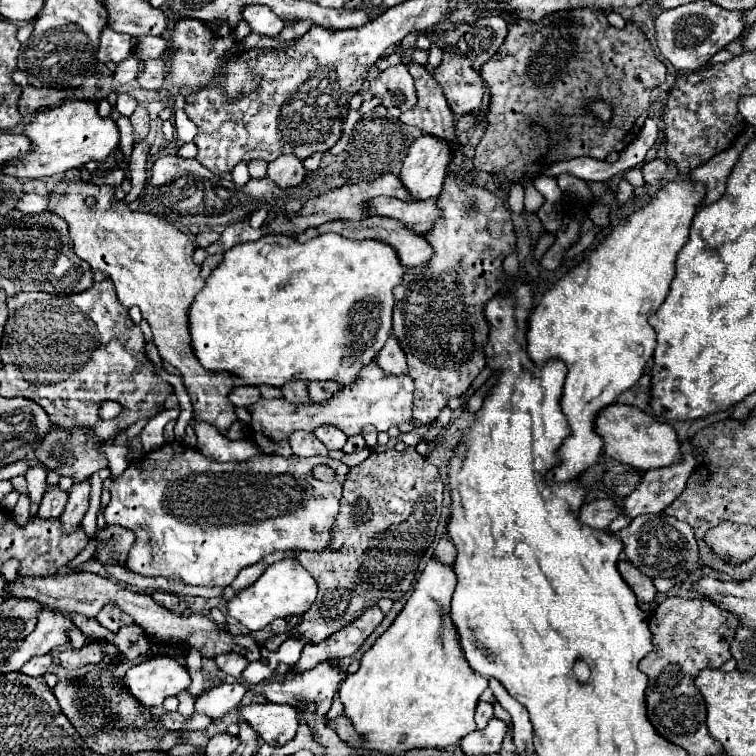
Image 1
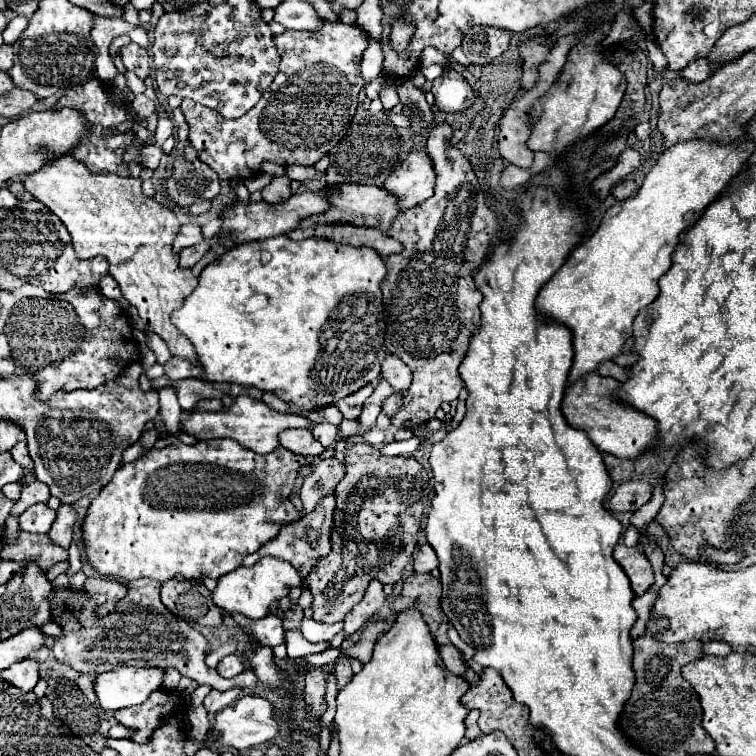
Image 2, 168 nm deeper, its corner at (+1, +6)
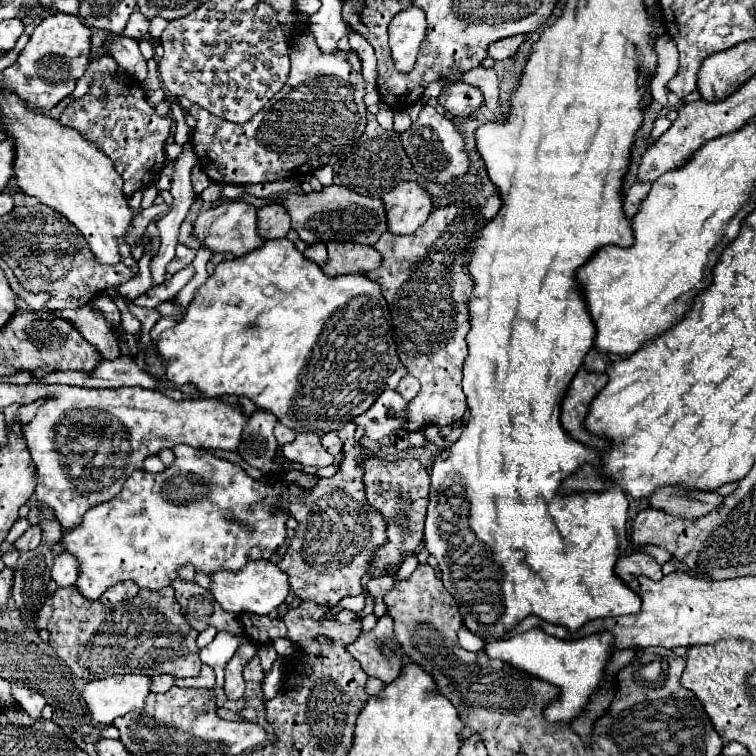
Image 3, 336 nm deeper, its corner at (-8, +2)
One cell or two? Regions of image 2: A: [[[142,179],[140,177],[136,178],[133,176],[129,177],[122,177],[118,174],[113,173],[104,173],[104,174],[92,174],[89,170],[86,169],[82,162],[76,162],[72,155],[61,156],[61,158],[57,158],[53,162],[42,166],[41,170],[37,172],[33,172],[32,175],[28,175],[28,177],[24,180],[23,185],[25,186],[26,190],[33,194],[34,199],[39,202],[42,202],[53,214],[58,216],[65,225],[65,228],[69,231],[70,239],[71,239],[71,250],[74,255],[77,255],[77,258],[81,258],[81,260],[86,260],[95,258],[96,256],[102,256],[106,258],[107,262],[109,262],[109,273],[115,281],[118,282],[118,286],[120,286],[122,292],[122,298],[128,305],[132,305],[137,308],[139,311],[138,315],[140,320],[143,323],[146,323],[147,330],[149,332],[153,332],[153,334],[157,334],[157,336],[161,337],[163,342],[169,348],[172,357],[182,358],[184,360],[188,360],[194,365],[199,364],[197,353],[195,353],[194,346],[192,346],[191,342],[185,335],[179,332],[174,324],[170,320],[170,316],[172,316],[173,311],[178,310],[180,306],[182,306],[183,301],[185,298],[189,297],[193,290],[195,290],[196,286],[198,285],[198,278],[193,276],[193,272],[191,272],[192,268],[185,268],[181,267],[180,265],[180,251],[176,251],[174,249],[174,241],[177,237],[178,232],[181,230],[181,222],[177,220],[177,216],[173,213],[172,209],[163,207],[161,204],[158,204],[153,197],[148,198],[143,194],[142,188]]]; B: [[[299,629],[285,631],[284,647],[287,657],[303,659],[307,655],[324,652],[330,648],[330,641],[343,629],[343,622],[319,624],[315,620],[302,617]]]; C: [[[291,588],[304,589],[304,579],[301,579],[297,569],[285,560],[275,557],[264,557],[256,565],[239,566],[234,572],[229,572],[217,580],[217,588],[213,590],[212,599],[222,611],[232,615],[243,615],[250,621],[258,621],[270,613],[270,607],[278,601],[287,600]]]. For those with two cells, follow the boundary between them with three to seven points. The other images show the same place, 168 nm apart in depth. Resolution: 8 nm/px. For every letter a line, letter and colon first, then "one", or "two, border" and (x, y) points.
A: one
B: two, border (299, 629), (307, 639), (314, 643), (319, 641), (329, 643)
C: one

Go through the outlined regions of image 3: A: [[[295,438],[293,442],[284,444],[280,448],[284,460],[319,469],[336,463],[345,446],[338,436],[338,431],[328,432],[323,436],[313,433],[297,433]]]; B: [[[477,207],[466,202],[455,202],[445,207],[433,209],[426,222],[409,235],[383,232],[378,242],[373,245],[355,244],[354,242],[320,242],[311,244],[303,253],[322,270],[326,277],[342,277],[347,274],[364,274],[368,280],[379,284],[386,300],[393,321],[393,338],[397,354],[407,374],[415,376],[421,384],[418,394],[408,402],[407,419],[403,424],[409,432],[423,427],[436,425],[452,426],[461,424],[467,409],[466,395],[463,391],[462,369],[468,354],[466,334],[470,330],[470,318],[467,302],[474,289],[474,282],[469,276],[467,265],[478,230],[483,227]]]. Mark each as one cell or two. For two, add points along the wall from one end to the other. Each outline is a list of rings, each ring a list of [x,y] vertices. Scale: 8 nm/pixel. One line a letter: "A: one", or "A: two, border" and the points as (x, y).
A: two, border (321, 436), (321, 445), (336, 459)
B: two, border (373, 245), (380, 254), (381, 261), (377, 267), (363, 273)

